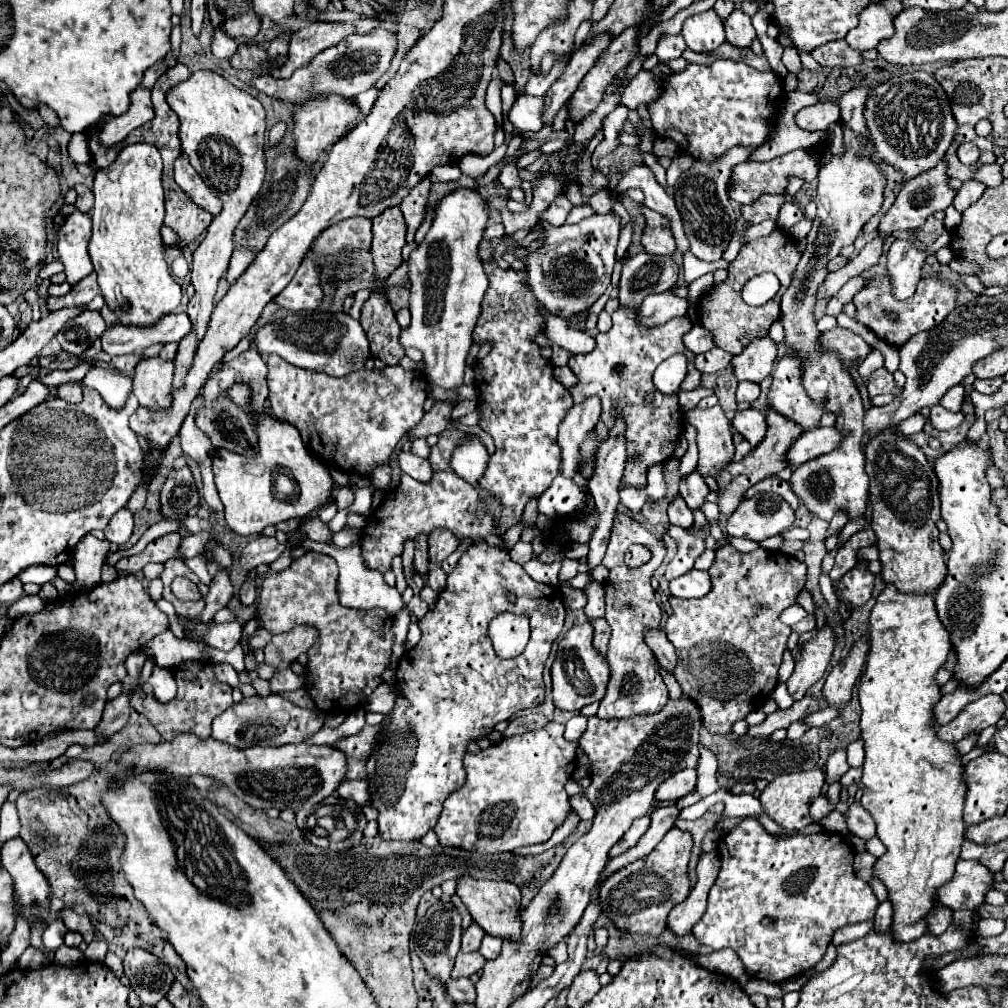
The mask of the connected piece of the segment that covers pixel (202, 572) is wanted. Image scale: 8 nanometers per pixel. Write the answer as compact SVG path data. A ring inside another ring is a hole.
M203 555L195 556L185 561L185 564L189 569L194 572L205 585L209 585L211 582L210 575L207 570L207 564Z

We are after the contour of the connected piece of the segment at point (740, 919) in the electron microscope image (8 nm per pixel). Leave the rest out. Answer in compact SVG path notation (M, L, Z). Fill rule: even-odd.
M745 818L733 832L719 840L717 848L721 856L721 870L709 890L707 912L693 928L693 934L699 944L709 946L711 950L735 950L751 978L781 984L793 976L801 976L825 956L837 930L875 918L879 900L871 886L855 876L855 852L839 834L797 834L787 840L775 840L757 820ZM765 918L771 918L773 924L765 926Z

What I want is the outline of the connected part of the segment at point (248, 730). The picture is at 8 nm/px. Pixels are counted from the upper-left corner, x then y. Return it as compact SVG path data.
M255 694L233 704L229 710L225 710L213 720L213 738L229 742L235 748L285 746L285 744L309 742L321 730L323 718L325 716L321 710L305 710L279 694L269 694L265 698Z

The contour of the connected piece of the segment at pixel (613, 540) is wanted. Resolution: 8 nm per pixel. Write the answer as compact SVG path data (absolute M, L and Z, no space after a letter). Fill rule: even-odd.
M617 512L617 518L613 522L607 554L603 558L603 564L609 568L609 578L603 584L605 586L605 604L607 604L607 614L605 620L611 626L611 640L609 640L609 652L607 652L607 662L611 668L611 678L609 686L605 692L605 698L601 700L599 718L613 720L613 718L631 718L631 716L641 716L641 714L655 714L667 704L667 686L657 672L657 662L651 652L651 648L645 644L645 634L649 630L657 630L661 622L661 608L655 602L655 590L651 588L649 580L653 572L661 566L663 558L667 554L665 544L655 538L649 530L643 528L641 522L631 518L625 512ZM629 544L645 544L653 558L639 566L639 568L629 568L623 562L623 554L629 548Z

